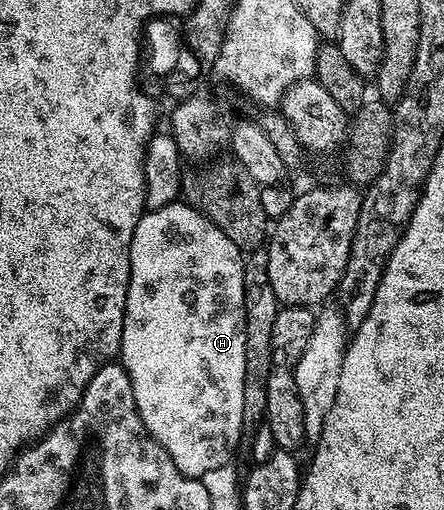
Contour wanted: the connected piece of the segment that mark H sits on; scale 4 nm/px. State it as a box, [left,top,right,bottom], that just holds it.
[119,202,245,478]

